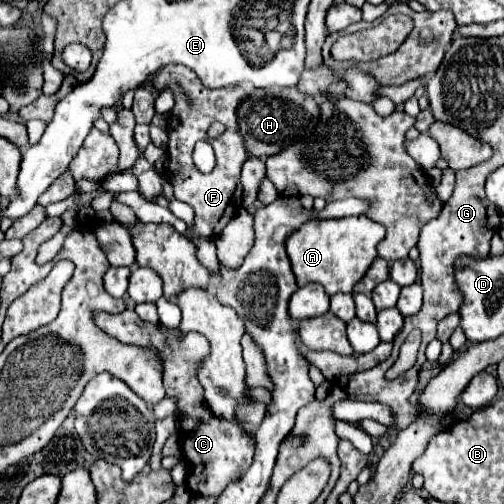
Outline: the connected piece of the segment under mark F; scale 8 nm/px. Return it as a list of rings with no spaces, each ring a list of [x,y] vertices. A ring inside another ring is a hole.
[[[165,66],[161,68],[157,80],[157,90],[161,92],[163,86],[171,86],[175,92],[175,106],[167,114],[169,120],[169,144],[167,144],[167,156],[169,164],[165,170],[165,176],[175,188],[175,198],[189,204],[195,210],[193,226],[187,228],[185,236],[193,242],[195,238],[215,238],[221,234],[221,230],[229,224],[229,220],[235,214],[235,206],[241,204],[241,162],[249,156],[245,146],[241,144],[241,138],[237,134],[237,122],[235,122],[235,110],[247,94],[239,88],[235,90],[209,90],[201,86],[201,80],[193,70],[185,70],[185,66]],[[211,122],[223,122],[227,126],[225,134],[221,134],[217,140],[207,138],[207,128]],[[197,140],[207,140],[217,156],[217,164],[211,174],[201,174],[191,158],[193,146]]]

